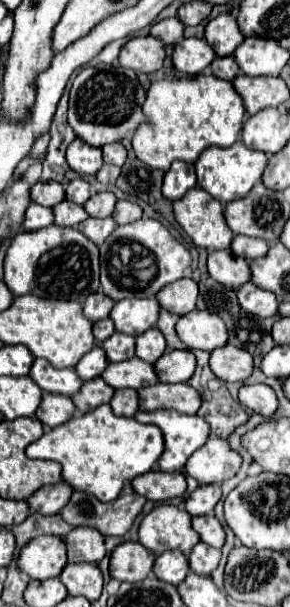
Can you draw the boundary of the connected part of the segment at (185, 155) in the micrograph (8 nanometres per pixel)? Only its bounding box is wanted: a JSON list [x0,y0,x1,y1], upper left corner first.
[132,75,246,171]

